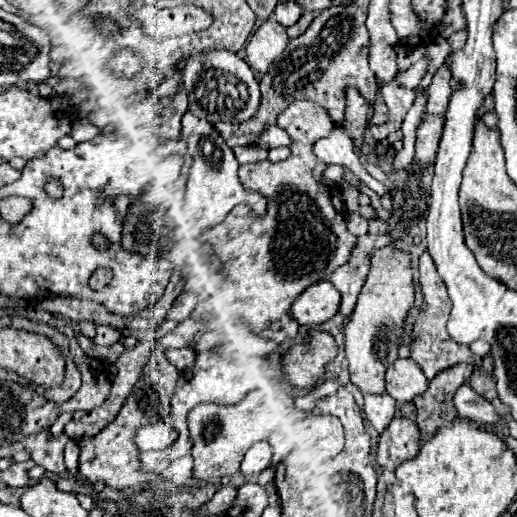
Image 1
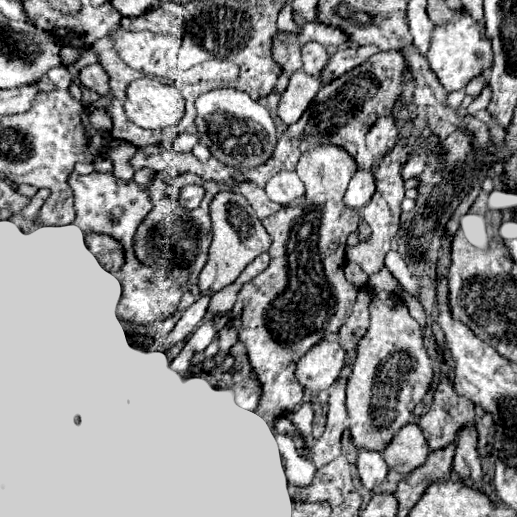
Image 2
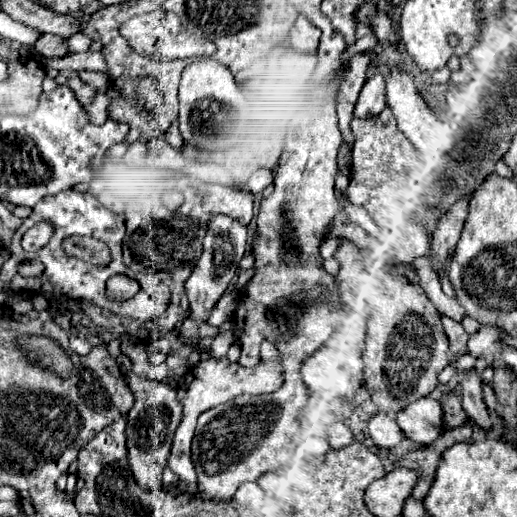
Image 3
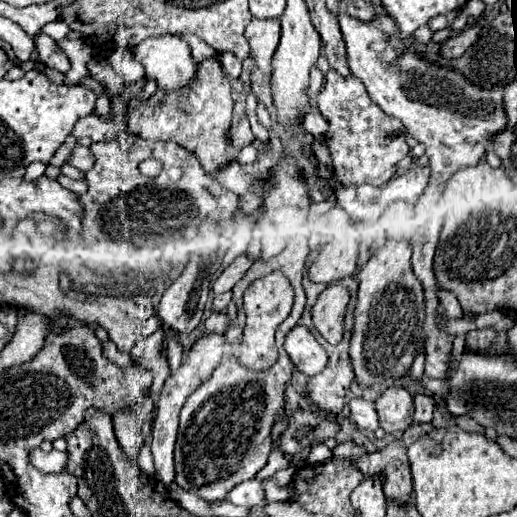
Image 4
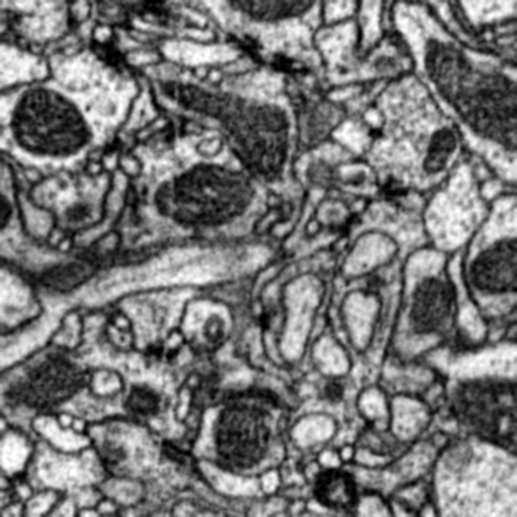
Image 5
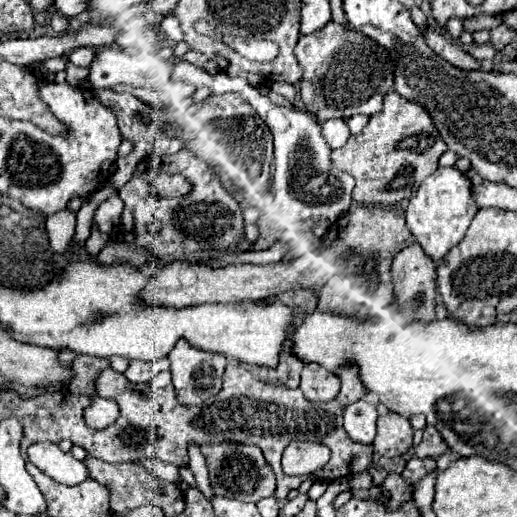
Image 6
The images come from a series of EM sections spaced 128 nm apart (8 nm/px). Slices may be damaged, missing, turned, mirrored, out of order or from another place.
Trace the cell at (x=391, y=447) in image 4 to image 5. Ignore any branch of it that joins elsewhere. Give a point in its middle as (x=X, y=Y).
(x=417, y=463)

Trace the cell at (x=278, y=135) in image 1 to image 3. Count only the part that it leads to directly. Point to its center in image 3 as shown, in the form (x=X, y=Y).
(x=258, y=182)

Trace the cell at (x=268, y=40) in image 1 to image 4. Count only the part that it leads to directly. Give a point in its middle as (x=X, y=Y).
(x=262, y=37)

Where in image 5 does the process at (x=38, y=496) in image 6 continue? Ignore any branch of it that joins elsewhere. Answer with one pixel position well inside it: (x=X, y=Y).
(x=14, y=452)

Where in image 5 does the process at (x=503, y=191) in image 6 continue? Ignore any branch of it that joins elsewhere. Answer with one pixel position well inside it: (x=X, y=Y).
(x=491, y=189)

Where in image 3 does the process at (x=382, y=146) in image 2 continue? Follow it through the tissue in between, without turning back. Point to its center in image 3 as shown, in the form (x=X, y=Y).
(x=372, y=98)

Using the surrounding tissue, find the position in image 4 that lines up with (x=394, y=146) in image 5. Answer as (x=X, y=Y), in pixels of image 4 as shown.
(x=344, y=144)

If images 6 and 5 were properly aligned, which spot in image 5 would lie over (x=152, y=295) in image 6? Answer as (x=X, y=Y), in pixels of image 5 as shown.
(x=167, y=265)

